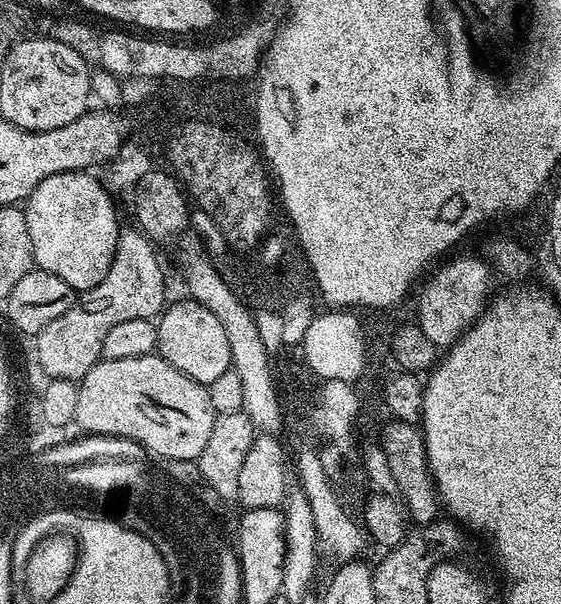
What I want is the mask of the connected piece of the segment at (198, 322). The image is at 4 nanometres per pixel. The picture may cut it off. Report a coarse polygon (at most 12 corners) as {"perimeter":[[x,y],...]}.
{"perimeter":[[184,299],[160,314],[156,352],[206,387],[231,369],[223,323]]}

